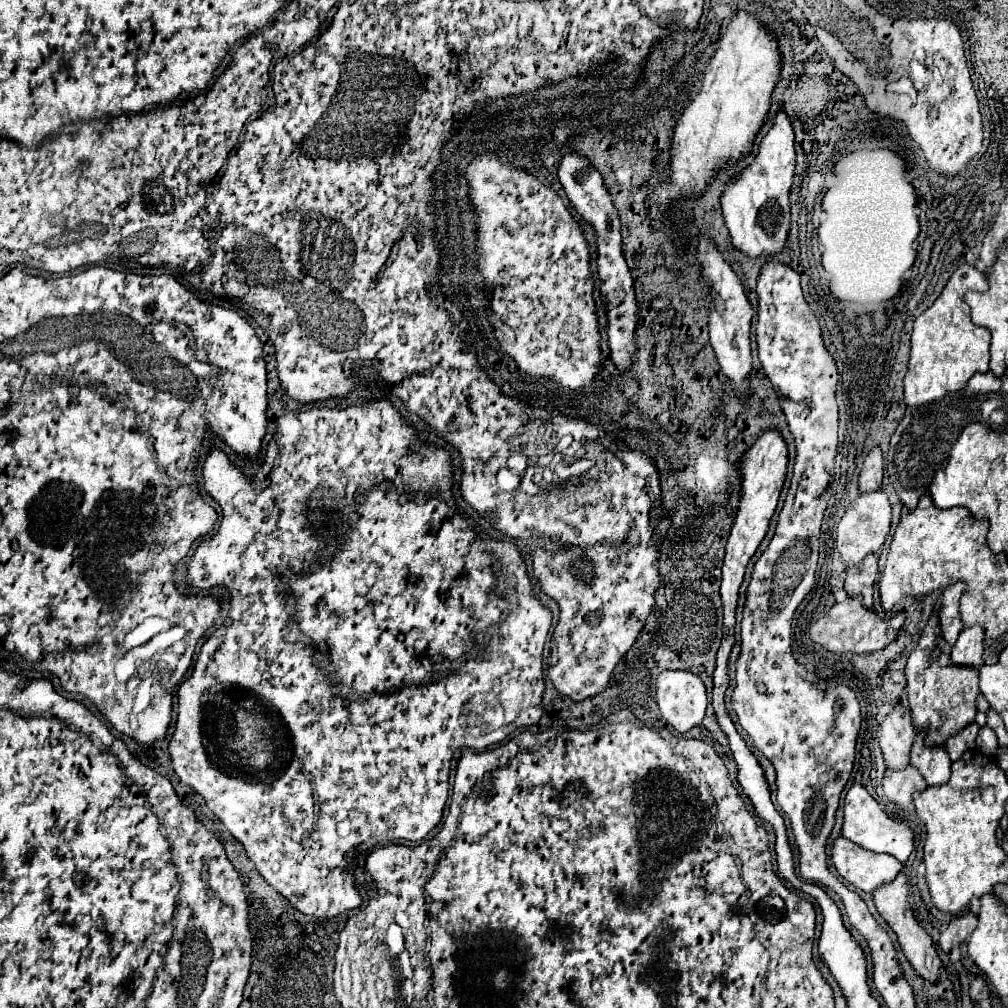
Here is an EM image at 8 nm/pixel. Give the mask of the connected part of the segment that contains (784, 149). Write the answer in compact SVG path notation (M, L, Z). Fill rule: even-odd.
M779 112L773 128L767 132L759 146L759 154L747 170L727 184L725 194L721 196L725 224L731 234L731 242L749 258L761 254L779 254L783 252L789 228L791 228L791 204L789 192L795 176L795 146L793 146L793 128L785 112Z

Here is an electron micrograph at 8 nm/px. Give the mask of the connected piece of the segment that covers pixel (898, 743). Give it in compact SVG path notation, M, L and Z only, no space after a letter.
M897 704L881 724L879 746L889 770L899 770L909 764L909 750L917 736L911 720L911 710L905 704Z

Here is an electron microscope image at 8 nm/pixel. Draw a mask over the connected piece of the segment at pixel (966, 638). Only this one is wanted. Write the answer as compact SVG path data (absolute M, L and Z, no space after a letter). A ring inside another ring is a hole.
M975 624L971 628L963 628L951 650L951 660L955 664L981 668L983 666L983 640L985 640L983 626Z

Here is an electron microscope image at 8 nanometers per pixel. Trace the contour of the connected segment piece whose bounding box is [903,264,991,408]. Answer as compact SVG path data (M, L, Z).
M963 264L953 272L933 306L915 320L915 330L911 336L911 360L903 380L905 402L913 408L941 400L947 392L957 392L963 388L963 384L967 384L969 376L975 372L989 370L991 332L971 322L969 306L963 302L963 294L967 290L987 290L987 278L975 266Z

